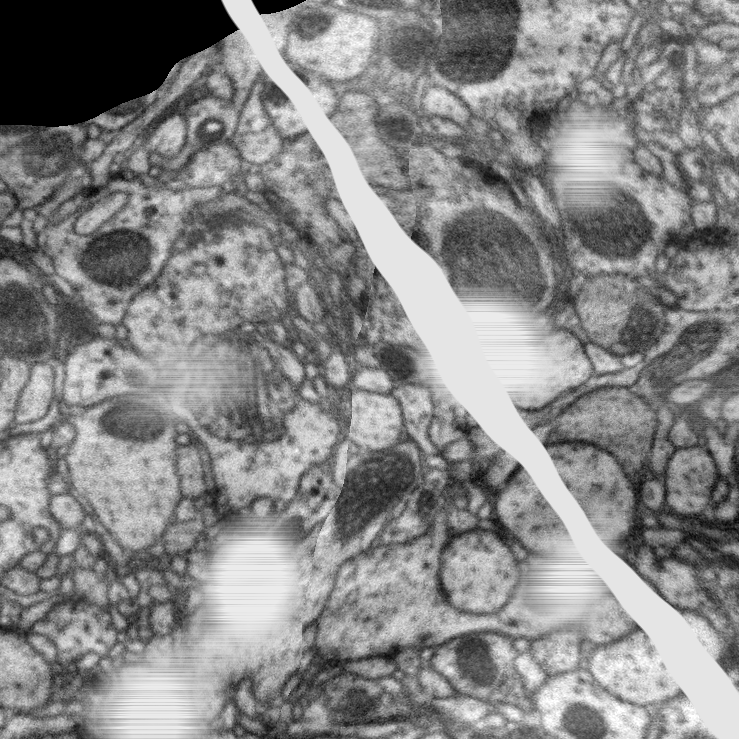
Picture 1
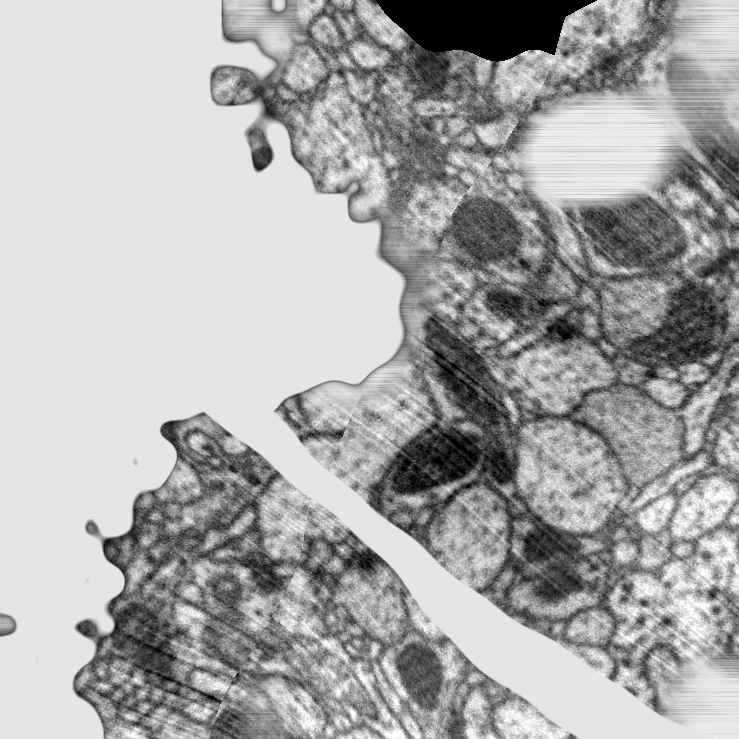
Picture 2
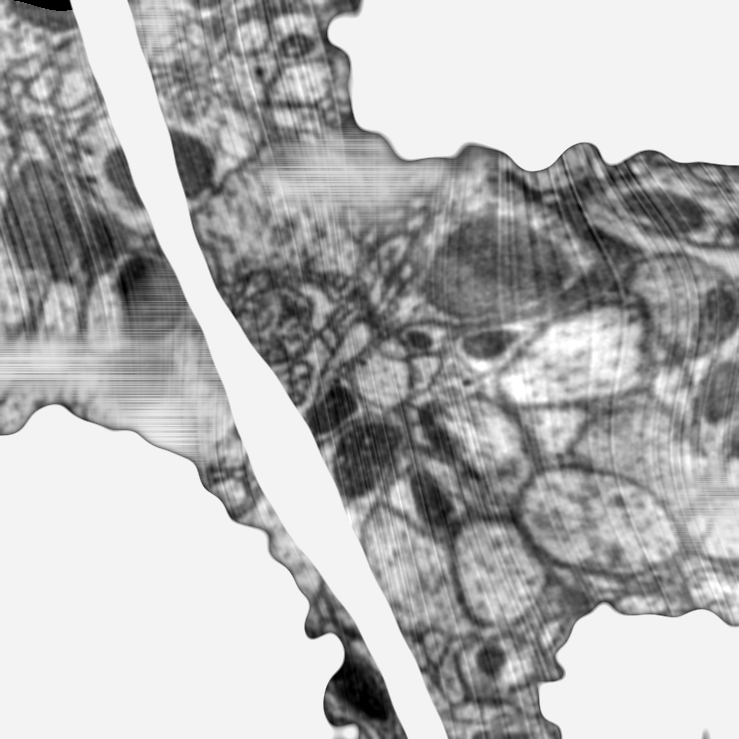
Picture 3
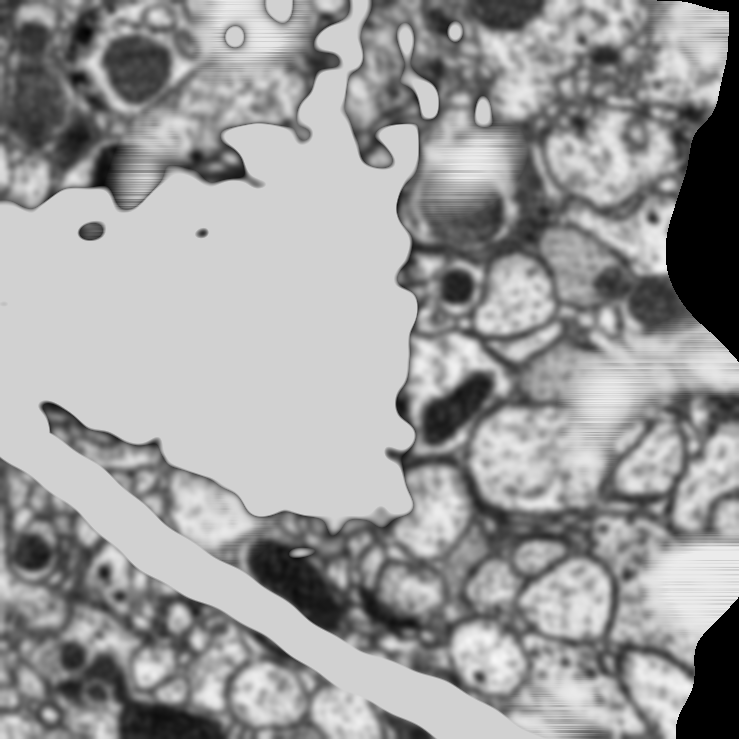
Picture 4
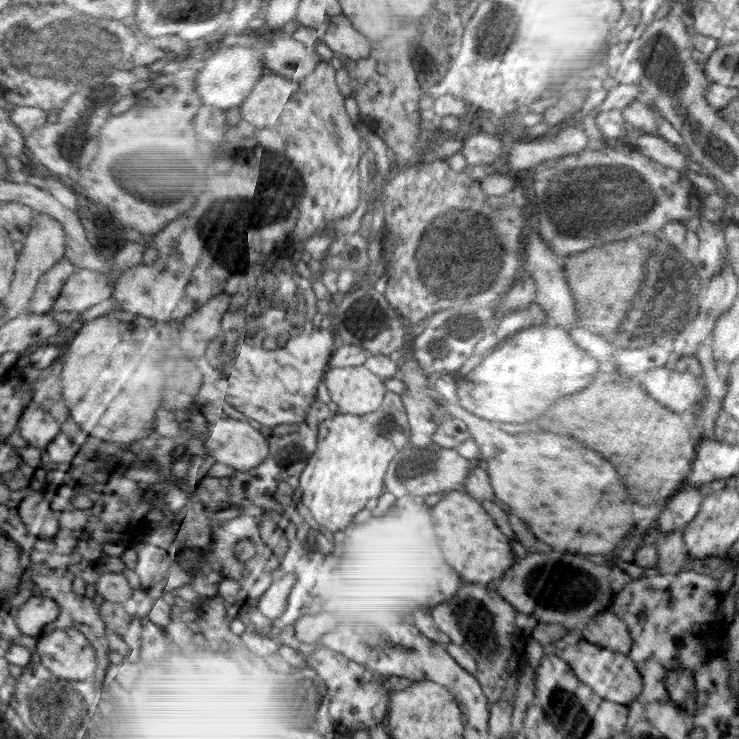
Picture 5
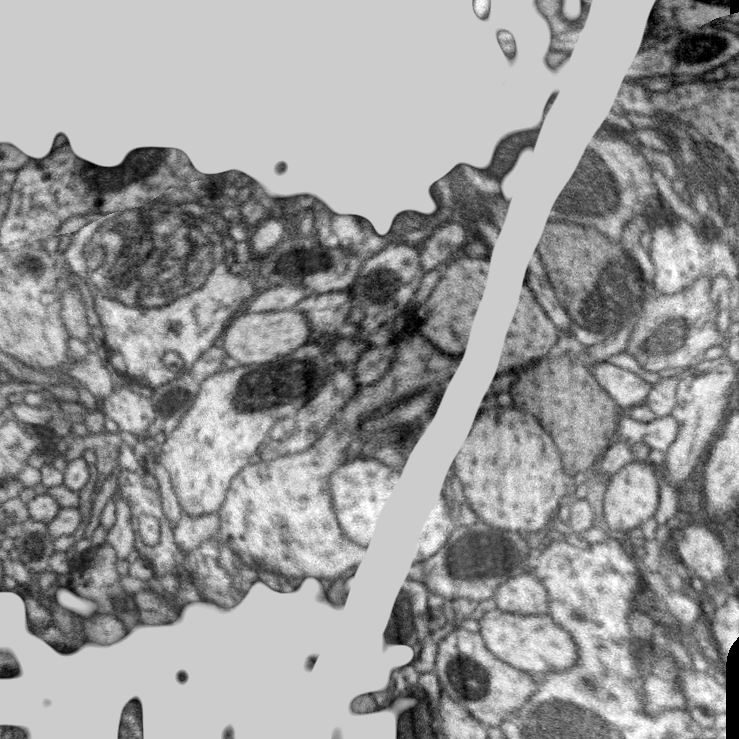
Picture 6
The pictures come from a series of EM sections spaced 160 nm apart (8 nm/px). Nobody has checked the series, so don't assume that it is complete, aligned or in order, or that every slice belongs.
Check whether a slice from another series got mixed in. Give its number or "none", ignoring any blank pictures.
none

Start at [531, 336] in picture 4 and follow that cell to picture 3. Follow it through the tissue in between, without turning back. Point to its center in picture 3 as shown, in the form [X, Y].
[552, 428]

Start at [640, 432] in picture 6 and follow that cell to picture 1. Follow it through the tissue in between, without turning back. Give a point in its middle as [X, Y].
[738, 408]

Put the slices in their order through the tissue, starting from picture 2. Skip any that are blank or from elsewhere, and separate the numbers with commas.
2, 5, 6, 1, 3, 4

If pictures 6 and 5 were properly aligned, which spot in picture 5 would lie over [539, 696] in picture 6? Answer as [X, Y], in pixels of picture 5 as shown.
[629, 729]

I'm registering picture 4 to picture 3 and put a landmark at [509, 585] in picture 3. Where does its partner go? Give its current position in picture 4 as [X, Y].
[439, 516]

